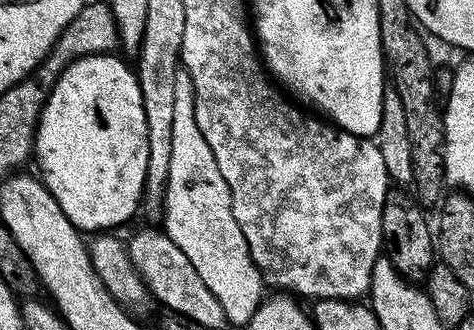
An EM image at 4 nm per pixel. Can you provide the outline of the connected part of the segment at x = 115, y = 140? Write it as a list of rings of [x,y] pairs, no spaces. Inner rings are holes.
[[[113,53],[85,54],[72,65],[66,66],[50,88],[50,95],[42,106],[42,115],[38,121],[38,134],[34,137],[34,154],[36,162],[38,158],[39,168],[42,169],[40,177],[60,204],[60,208],[64,208],[64,216],[68,216],[68,220],[72,220],[72,224],[80,232],[110,232],[115,229],[113,226],[122,226],[134,213],[137,215],[142,201],[144,176],[148,172],[148,123],[145,119],[144,100],[141,98],[138,76],[130,66],[126,67],[120,59],[114,57]]]

